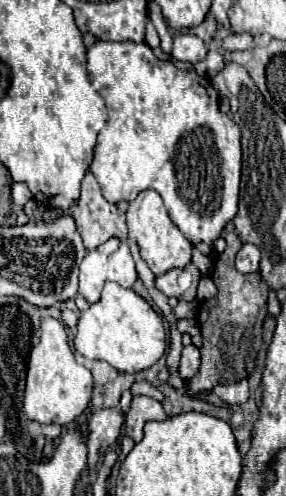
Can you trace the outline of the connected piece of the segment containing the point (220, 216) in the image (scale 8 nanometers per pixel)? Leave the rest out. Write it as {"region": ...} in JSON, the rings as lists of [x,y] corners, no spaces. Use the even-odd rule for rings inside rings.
{"region":[[[97,41],[87,49],[87,71],[91,85],[105,99],[109,121],[97,137],[91,173],[101,185],[103,197],[109,203],[133,201],[139,191],[155,189],[171,221],[193,243],[211,245],[221,229],[235,217],[241,181],[241,129],[219,111],[219,93],[209,77],[195,71],[181,71],[171,61],[161,61],[153,55],[147,43],[133,41]]]}

